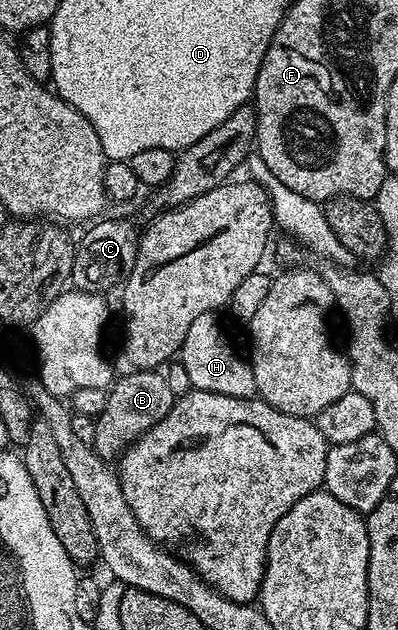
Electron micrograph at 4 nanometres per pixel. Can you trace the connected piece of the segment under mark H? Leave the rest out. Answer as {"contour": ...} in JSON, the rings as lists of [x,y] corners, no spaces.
{"contour":[[[215,312],[198,315],[198,319],[194,319],[194,323],[190,323],[186,331],[186,339],[180,348],[178,361],[184,364],[184,373],[188,376],[189,386],[192,389],[210,391],[218,395],[255,398],[257,391],[251,360],[245,354],[243,357],[232,346],[223,323],[216,316]]]}

